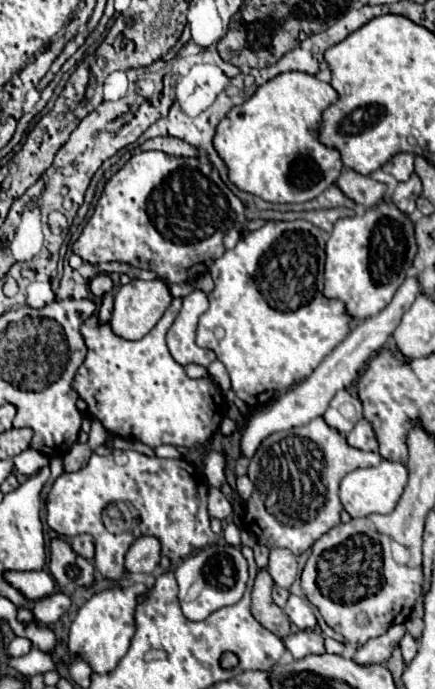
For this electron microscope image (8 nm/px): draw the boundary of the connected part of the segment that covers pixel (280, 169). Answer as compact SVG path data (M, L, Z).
M300 71L280 73L262 87L240 107L234 107L216 127L214 147L228 167L230 181L256 197L270 203L306 203L326 191L342 171L340 153L324 147L318 141L318 125L322 111L338 99L338 93L330 83L322 83L316 77Z

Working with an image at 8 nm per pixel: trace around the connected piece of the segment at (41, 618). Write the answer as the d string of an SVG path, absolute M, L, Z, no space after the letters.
M54 593L48 595L40 601L34 603L32 613L34 613L34 621L40 625L52 625L56 623L66 611L70 609L70 599L64 593Z

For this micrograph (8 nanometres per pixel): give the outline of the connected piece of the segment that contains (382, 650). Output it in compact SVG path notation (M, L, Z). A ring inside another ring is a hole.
M394 625L388 629L388 633L368 641L366 645L362 645L356 655L354 655L354 661L358 665L378 665L378 663L384 663L388 661L388 657L392 655L394 647L400 643L400 639L404 637L406 633L406 627L404 625Z

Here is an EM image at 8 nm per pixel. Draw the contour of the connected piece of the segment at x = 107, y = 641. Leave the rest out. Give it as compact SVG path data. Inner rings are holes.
M134 583L132 587L124 589L108 589L102 593L96 593L90 601L86 601L70 627L68 635L68 653L70 657L78 657L80 661L88 663L94 673L110 673L118 661L124 657L128 651L130 639L134 635L134 607L142 599L140 595L144 593L144 585Z

